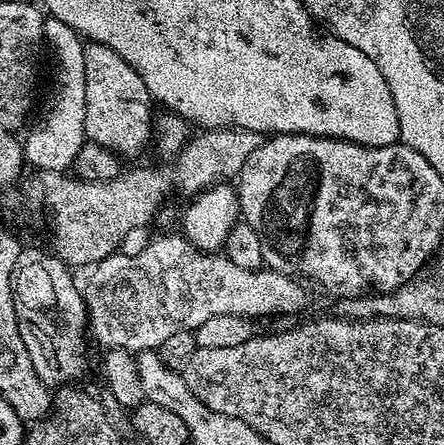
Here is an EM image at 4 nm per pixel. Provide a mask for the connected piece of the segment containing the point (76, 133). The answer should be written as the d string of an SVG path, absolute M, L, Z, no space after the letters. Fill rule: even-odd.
M52 17L43 21L42 36L54 57L54 83L42 106L42 115L38 119L35 117L34 127L32 122L25 131L25 161L30 166L34 165L38 172L56 174L69 171L83 146L87 145L84 132L84 39L75 30L68 28L64 20Z

